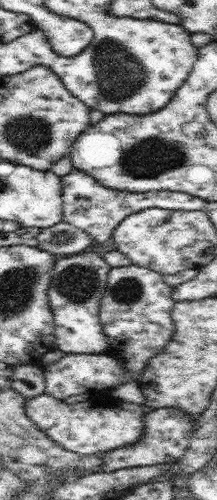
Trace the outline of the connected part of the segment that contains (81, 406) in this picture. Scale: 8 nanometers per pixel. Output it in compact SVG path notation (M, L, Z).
M43 393L26 399L25 406L29 418L57 444L71 452L99 456L108 450L136 443L142 437L143 417L148 410L141 404L111 396L100 397L96 394L84 402L67 404L61 399Z

